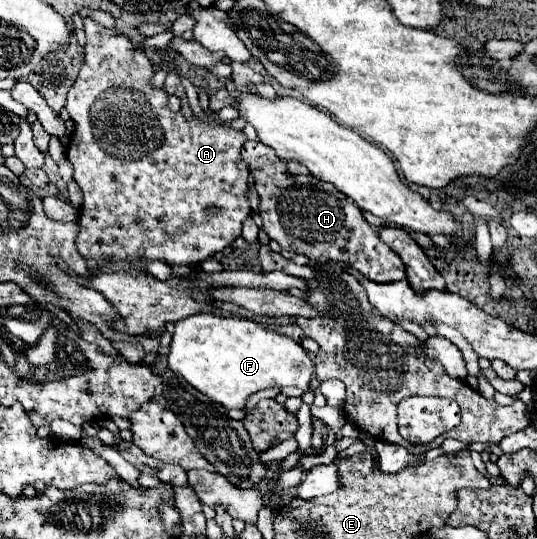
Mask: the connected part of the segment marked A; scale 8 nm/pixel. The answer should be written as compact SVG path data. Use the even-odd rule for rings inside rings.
M90 17L84 19L84 29L86 29L86 59L84 65L80 69L80 75L76 79L76 83L72 85L72 89L68 91L68 101L66 101L66 109L74 121L74 133L70 135L70 143L68 143L68 151L66 157L74 167L74 181L80 185L82 195L84 195L84 203L80 207L80 233L76 239L76 249L80 251L82 257L86 259L114 259L114 261L126 261L126 263L136 263L140 261L140 257L146 259L160 259L164 263L182 263L182 265L196 265L202 263L204 259L212 257L214 253L222 251L228 243L232 243L236 237L240 237L240 229L242 229L242 221L246 217L250 217L250 205L246 199L246 189L248 189L248 165L242 161L240 157L240 149L246 143L246 135L244 131L236 131L232 127L228 127L222 121L214 121L212 119L212 111L206 109L204 117L200 119L198 115L194 115L192 119L186 119L182 111L170 111L168 107L168 93L164 91L164 87L154 87L152 85L152 77L154 77L154 69L152 63L148 61L148 57L136 49L136 45L124 37L118 31L110 31L98 23L94 23Z

